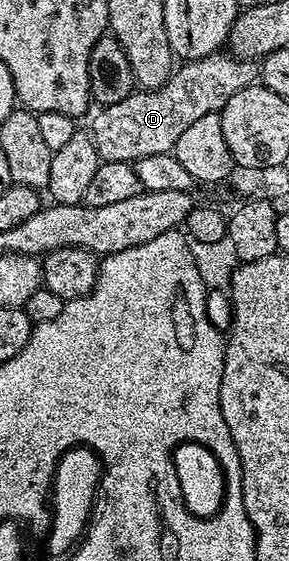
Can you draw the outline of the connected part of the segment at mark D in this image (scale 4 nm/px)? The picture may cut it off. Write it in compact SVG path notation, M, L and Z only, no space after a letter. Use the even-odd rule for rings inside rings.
M226 53L183 62L162 87L154 91L135 90L124 97L124 101L116 101L116 105L99 110L94 124L88 127L94 136L99 160L103 163L133 163L140 157L152 157L152 153L173 152L176 141L180 141L180 133L184 133L188 125L194 124L200 117L219 114L235 93L251 86L255 79L253 62L233 58Z

